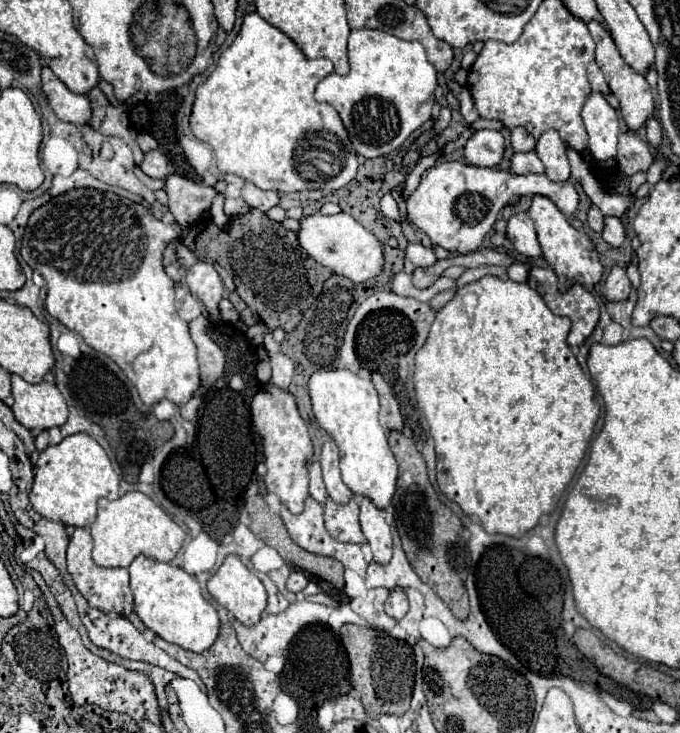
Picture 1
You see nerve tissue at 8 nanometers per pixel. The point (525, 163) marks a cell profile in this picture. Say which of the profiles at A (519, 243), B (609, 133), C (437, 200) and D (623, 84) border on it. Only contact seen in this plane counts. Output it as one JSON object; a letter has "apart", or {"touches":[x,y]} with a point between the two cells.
{"A":"apart","B":"apart","C":{"touches":[526,174]},"D":"apart"}

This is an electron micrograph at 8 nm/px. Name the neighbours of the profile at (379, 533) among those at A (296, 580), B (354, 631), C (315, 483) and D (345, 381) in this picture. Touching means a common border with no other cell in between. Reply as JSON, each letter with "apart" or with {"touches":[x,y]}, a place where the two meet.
{"A":"apart","B":"apart","C":"apart","D":{"touches":[372,501]}}

